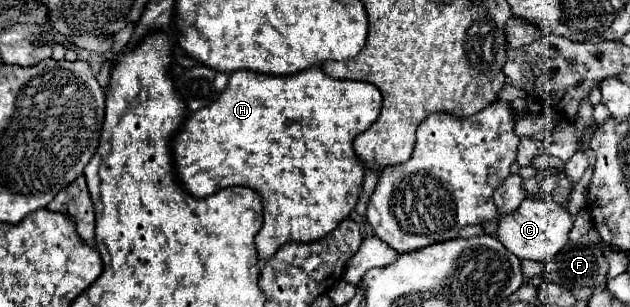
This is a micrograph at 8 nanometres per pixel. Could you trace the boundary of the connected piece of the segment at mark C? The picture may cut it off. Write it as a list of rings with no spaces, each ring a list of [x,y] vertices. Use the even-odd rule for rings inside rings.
[[[526,198],[518,210],[502,214],[498,218],[498,230],[496,236],[498,240],[520,260],[552,260],[556,252],[568,242],[568,232],[572,230],[572,220],[570,214],[564,206],[554,204],[552,200],[546,198]]]

